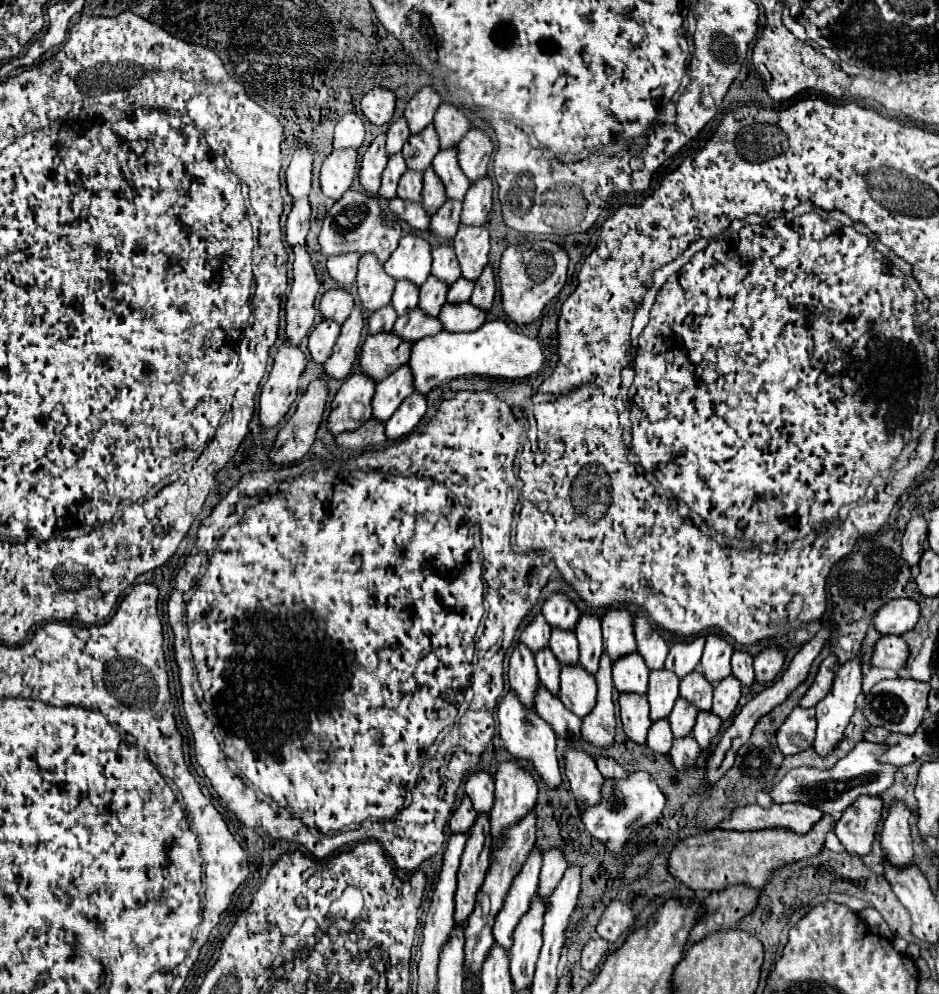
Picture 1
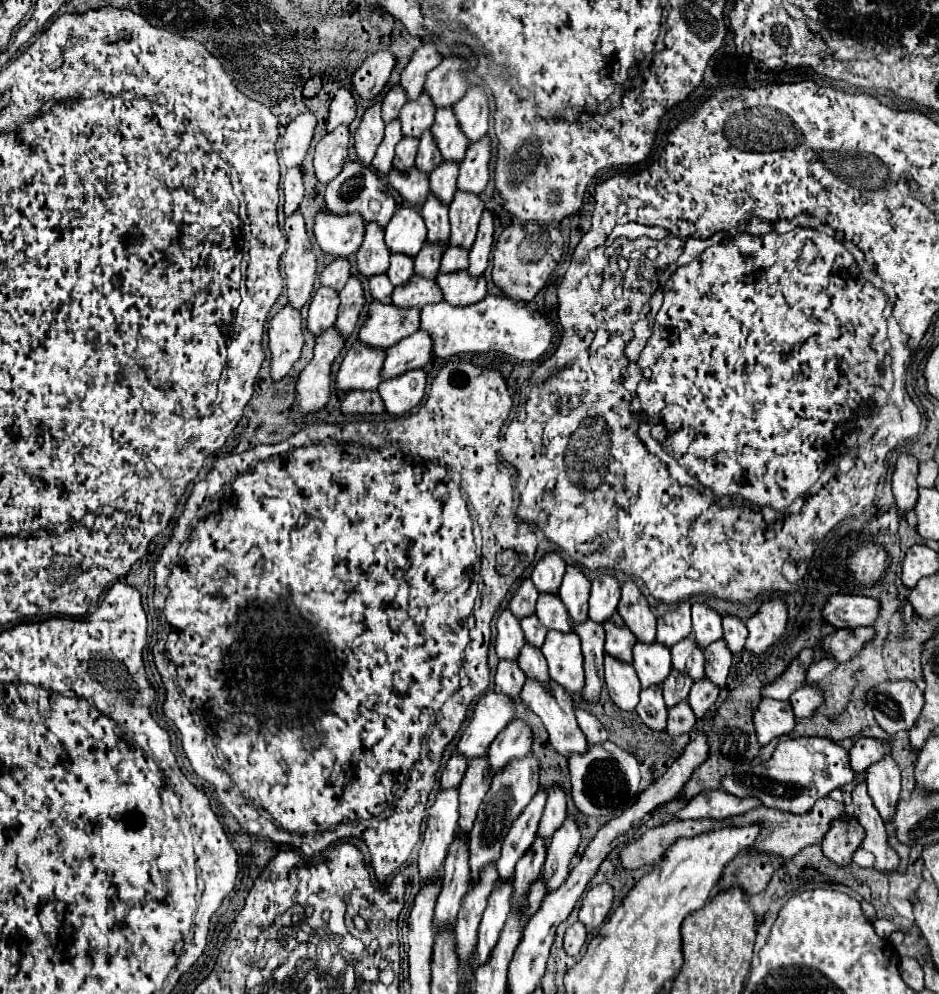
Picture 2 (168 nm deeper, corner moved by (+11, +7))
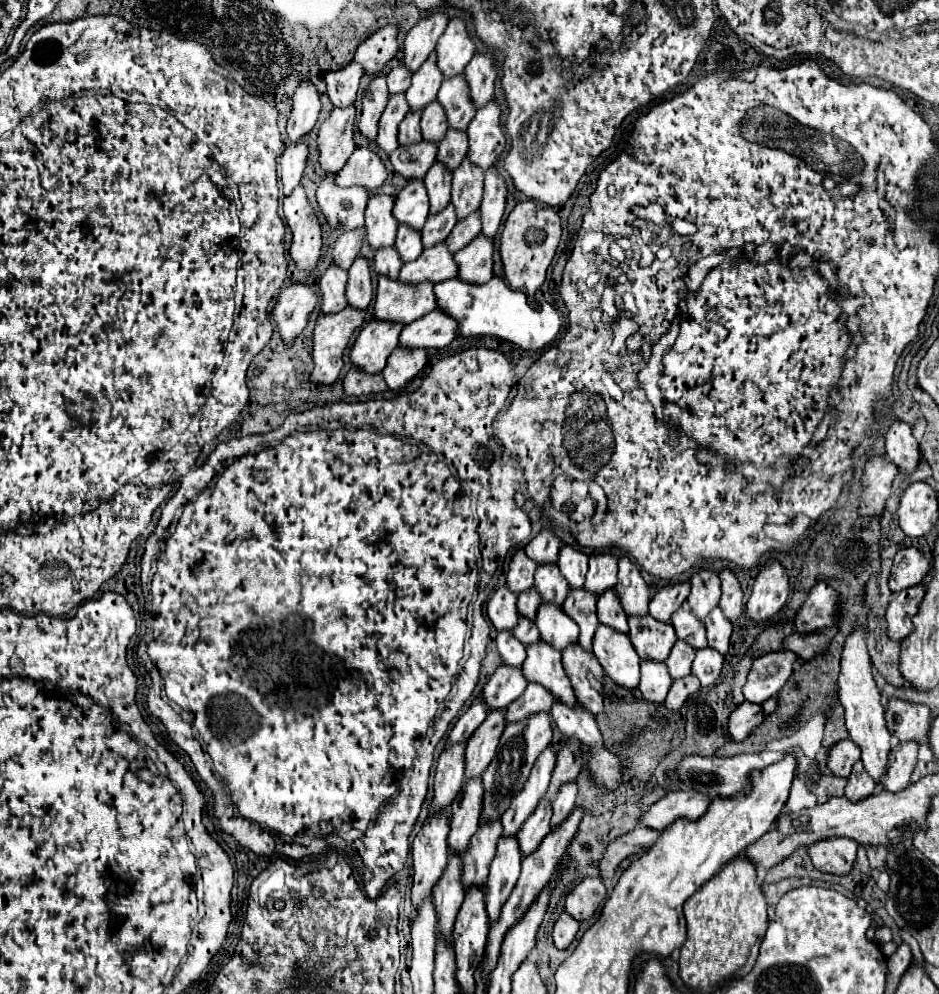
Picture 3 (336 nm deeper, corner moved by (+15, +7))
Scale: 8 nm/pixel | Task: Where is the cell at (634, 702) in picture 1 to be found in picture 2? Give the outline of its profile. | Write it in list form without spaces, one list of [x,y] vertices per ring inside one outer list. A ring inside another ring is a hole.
[[[605,658],[605,682],[611,700],[623,712],[633,712],[639,704],[639,678],[633,666],[625,666],[625,662],[613,662],[613,658]]]

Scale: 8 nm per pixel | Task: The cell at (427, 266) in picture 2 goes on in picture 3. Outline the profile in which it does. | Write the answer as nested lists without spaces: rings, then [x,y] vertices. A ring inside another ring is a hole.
[[[449,204],[445,206],[441,212],[437,214],[429,214],[421,234],[423,234],[423,246],[435,246],[437,242],[445,240],[449,236],[449,230],[453,230],[457,222],[457,216],[455,216],[455,206]]]

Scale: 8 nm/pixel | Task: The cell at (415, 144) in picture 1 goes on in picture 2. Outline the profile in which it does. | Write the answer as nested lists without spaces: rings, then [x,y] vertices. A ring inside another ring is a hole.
[[[423,92],[421,98],[417,98],[417,102],[407,102],[401,108],[401,114],[399,114],[401,134],[407,138],[421,138],[421,134],[429,130],[429,126],[433,124],[433,118],[435,118],[433,104]]]

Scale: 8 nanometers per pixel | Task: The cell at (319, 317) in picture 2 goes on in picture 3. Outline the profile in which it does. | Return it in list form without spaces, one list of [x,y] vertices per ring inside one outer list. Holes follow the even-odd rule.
[[[331,264],[327,272],[319,280],[319,292],[321,292],[321,310],[323,312],[337,312],[347,306],[345,298],[347,288],[347,270],[339,268],[337,264]]]

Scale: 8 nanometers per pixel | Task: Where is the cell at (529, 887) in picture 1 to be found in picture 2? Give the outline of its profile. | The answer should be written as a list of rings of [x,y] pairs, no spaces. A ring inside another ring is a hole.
[[[537,792],[533,802],[529,802],[529,806],[523,810],[523,814],[517,818],[517,822],[513,822],[513,826],[503,842],[501,860],[497,862],[497,872],[499,872],[497,884],[509,882],[515,874],[515,864],[529,852],[529,846],[533,844],[535,834],[537,834],[543,806],[545,806],[545,794]]]

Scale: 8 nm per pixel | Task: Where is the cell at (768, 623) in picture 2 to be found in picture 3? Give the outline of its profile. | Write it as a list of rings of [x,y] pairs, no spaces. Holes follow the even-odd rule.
[[[769,560],[759,568],[753,582],[753,594],[747,602],[747,618],[765,622],[773,618],[785,604],[789,594],[787,570],[779,560]]]

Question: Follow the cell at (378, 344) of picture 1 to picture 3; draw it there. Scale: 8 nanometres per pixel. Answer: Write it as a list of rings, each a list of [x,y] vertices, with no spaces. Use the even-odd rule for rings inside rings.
[[[379,276],[375,296],[375,318],[399,320],[409,324],[425,316],[435,306],[437,298],[433,292],[433,282],[405,284],[387,276]]]

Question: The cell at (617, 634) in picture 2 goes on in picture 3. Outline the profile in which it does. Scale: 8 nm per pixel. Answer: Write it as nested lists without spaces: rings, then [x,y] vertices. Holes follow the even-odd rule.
[[[609,588],[599,596],[597,616],[599,616],[599,622],[603,622],[615,630],[627,632],[627,614],[615,594],[615,588]]]

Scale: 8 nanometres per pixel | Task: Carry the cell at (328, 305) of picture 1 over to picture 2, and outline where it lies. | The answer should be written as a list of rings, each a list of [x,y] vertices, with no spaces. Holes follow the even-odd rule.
[[[347,258],[333,260],[321,272],[321,286],[329,286],[335,292],[341,292],[347,280],[349,280],[349,262],[347,262]]]

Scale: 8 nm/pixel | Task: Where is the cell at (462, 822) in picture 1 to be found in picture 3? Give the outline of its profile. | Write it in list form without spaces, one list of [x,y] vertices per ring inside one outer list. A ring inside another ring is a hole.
[[[479,694],[473,704],[467,708],[467,712],[457,720],[455,728],[451,730],[449,734],[449,740],[447,744],[457,744],[457,742],[467,742],[469,736],[481,726],[481,722],[487,718],[487,712],[489,712],[489,706],[483,702],[483,694]]]

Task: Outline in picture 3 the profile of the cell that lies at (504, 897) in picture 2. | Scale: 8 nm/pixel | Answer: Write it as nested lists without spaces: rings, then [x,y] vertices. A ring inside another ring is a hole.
[[[517,834],[501,836],[497,840],[497,854],[489,866],[489,878],[485,884],[485,902],[491,922],[499,918],[505,900],[509,898],[521,872],[521,850]]]

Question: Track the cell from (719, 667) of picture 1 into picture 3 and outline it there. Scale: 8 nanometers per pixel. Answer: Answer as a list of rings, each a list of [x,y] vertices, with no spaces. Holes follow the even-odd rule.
[[[701,568],[691,576],[691,594],[687,598],[687,604],[693,610],[693,614],[697,614],[697,618],[703,620],[709,614],[709,610],[713,610],[713,606],[719,604],[719,598],[721,582],[715,572]]]

